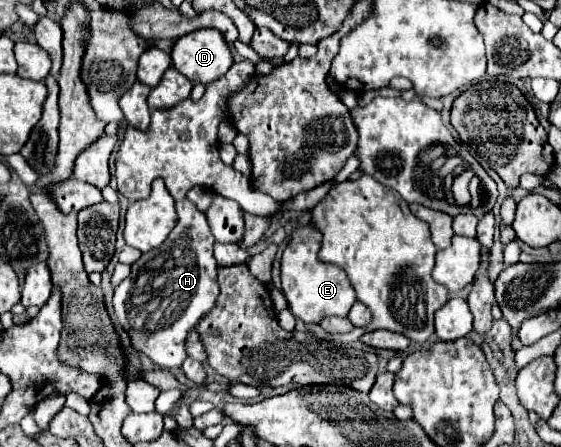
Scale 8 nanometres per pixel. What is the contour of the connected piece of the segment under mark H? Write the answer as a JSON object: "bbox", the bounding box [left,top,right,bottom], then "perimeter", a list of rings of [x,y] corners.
{"bbox":[113,198,219,370],"perimeter":[[[189,198],[179,200],[175,208],[179,216],[177,226],[161,246],[141,254],[113,296],[117,322],[129,334],[131,346],[153,364],[171,370],[183,366],[189,330],[197,328],[199,320],[211,312],[219,294],[217,262],[213,258],[215,240],[205,214],[201,214]]]}

